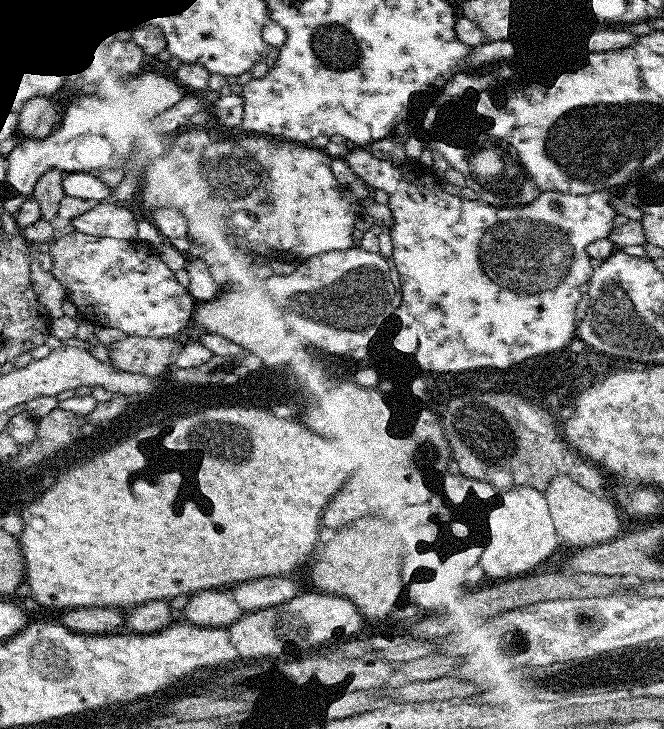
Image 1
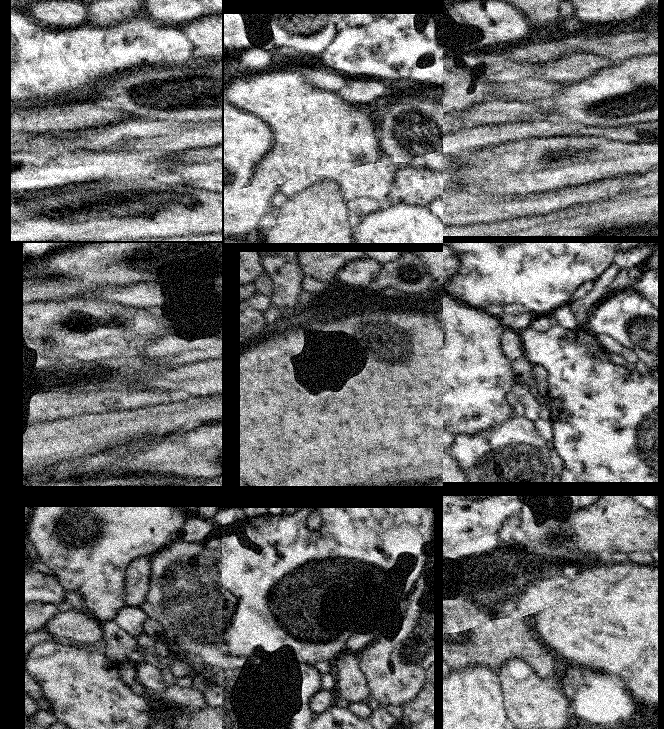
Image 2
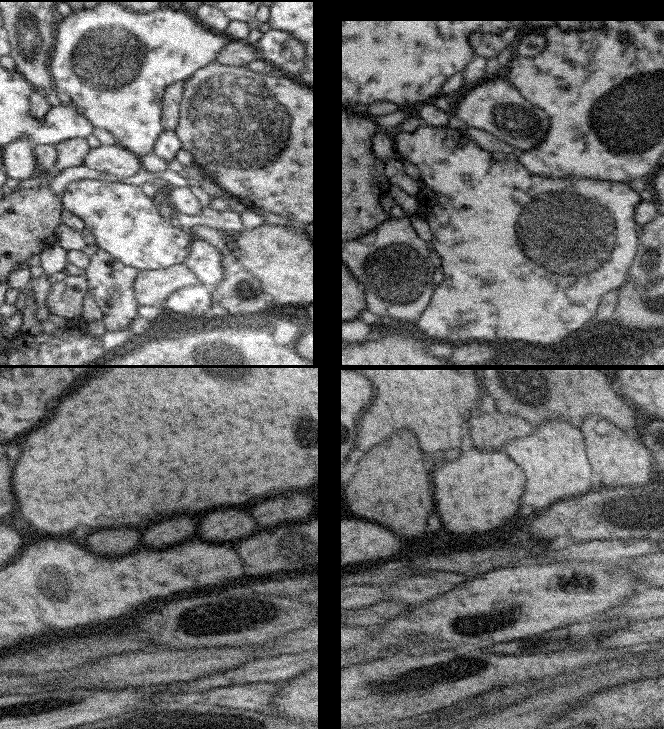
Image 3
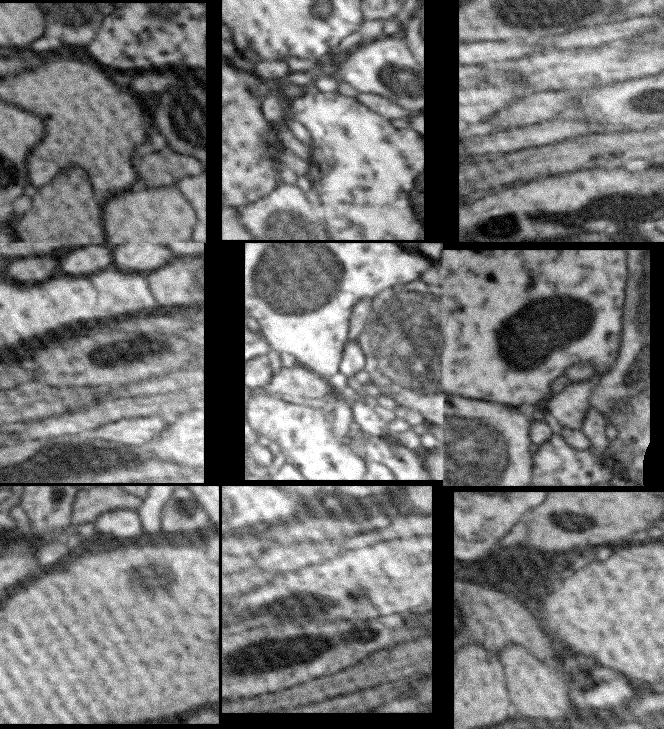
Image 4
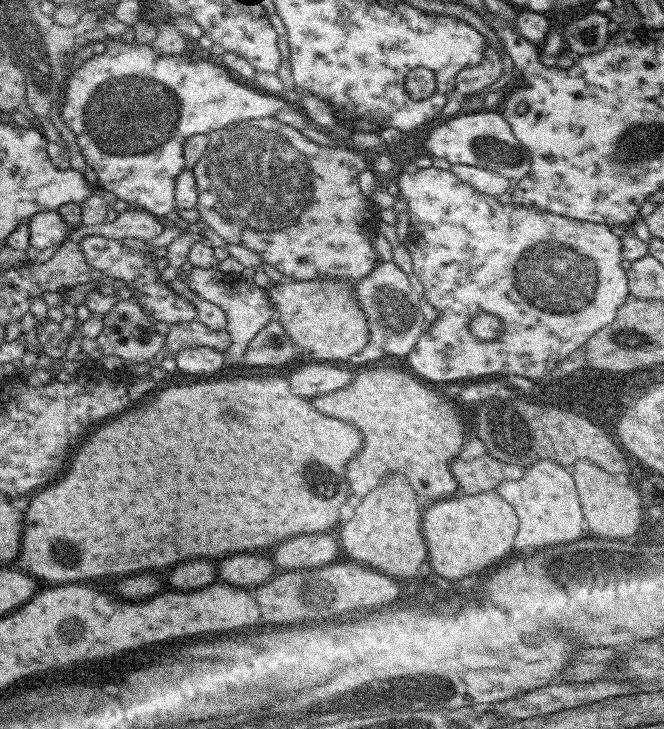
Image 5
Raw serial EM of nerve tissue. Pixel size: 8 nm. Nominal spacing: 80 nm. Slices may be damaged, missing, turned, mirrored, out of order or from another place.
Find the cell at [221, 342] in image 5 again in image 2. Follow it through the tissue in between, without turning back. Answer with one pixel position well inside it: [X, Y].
[322, 262]

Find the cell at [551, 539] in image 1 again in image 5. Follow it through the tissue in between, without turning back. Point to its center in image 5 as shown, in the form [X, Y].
[549, 513]

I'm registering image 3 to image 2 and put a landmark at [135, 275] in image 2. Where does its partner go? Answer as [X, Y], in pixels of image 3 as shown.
[638, 529]

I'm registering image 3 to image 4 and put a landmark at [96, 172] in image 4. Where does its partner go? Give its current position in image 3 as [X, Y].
[425, 428]

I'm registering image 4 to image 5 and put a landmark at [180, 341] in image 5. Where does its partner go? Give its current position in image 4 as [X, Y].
[96, 503]

